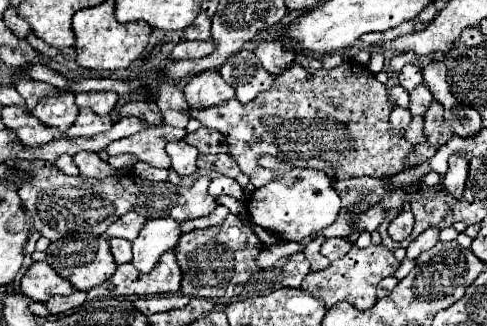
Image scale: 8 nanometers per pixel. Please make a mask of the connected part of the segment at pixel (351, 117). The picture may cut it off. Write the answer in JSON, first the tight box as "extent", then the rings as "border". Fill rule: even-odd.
{"extent":[189,57,411,187],"border":[[[343,57],[343,63],[335,69],[305,69],[301,65],[293,65],[289,69],[283,69],[279,75],[275,75],[275,81],[269,91],[259,93],[255,101],[251,103],[239,103],[237,99],[229,99],[215,107],[203,107],[203,109],[189,109],[189,115],[197,119],[203,127],[217,129],[221,135],[225,135],[229,145],[229,155],[237,161],[241,173],[249,175],[249,181],[255,187],[263,187],[265,173],[259,167],[255,157],[255,125],[273,125],[277,123],[277,137],[273,139],[273,155],[283,157],[291,165],[299,167],[315,167],[325,171],[331,179],[351,179],[351,177],[393,177],[399,171],[403,171],[403,157],[411,151],[411,143],[403,137],[399,137],[389,127],[389,113],[393,109],[393,103],[387,95],[387,89],[383,83],[375,79],[371,71],[367,71],[365,65],[359,65],[353,57]]]}

